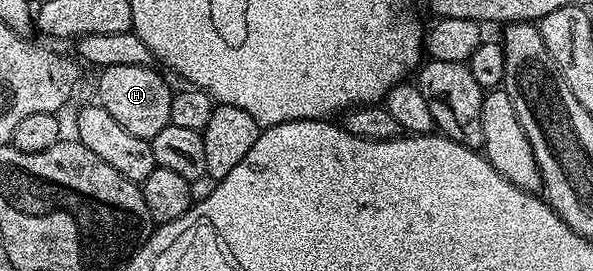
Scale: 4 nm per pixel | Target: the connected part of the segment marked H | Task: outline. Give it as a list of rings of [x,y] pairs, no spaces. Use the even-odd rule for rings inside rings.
[[[117,64],[116,66],[102,67],[98,74],[99,83],[95,86],[96,92],[99,93],[98,105],[103,106],[105,112],[109,112],[109,116],[113,116],[113,120],[117,120],[117,124],[121,124],[121,128],[125,128],[125,132],[133,132],[133,136],[149,140],[153,136],[157,136],[157,132],[161,132],[161,128],[171,125],[169,108],[171,107],[173,90],[172,87],[167,87],[166,80],[155,71],[155,68],[134,66],[133,64]]]

